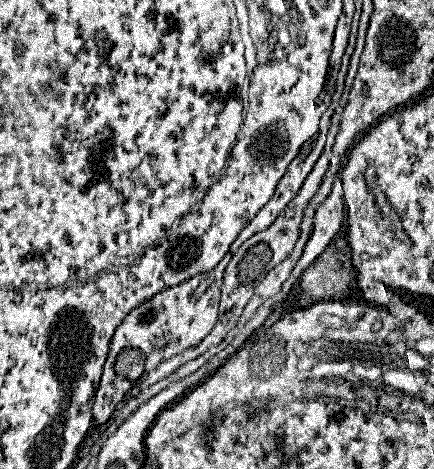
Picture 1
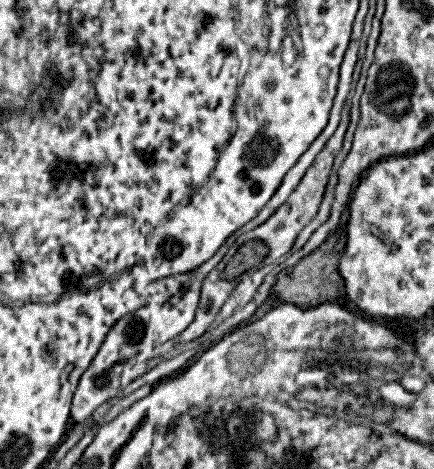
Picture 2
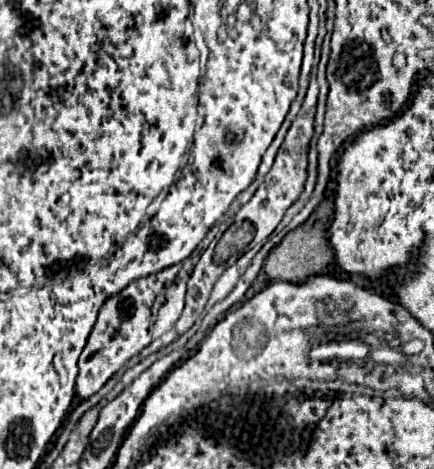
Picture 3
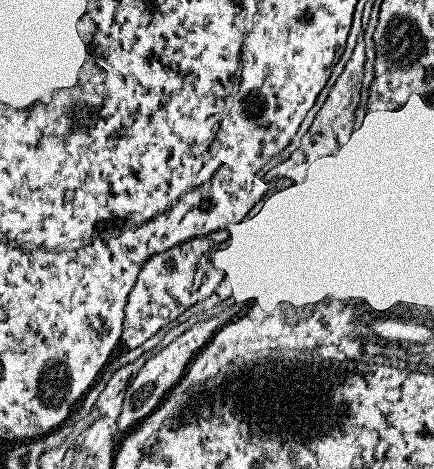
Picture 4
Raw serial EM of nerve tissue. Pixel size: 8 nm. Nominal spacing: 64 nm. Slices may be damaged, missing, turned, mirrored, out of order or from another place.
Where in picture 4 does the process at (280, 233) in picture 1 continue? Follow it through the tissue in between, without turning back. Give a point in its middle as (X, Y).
(325, 147)

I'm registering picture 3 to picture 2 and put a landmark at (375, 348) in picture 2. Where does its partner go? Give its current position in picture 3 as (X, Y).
(370, 318)

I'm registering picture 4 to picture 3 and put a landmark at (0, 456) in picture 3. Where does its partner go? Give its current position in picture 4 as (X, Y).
(35, 409)

